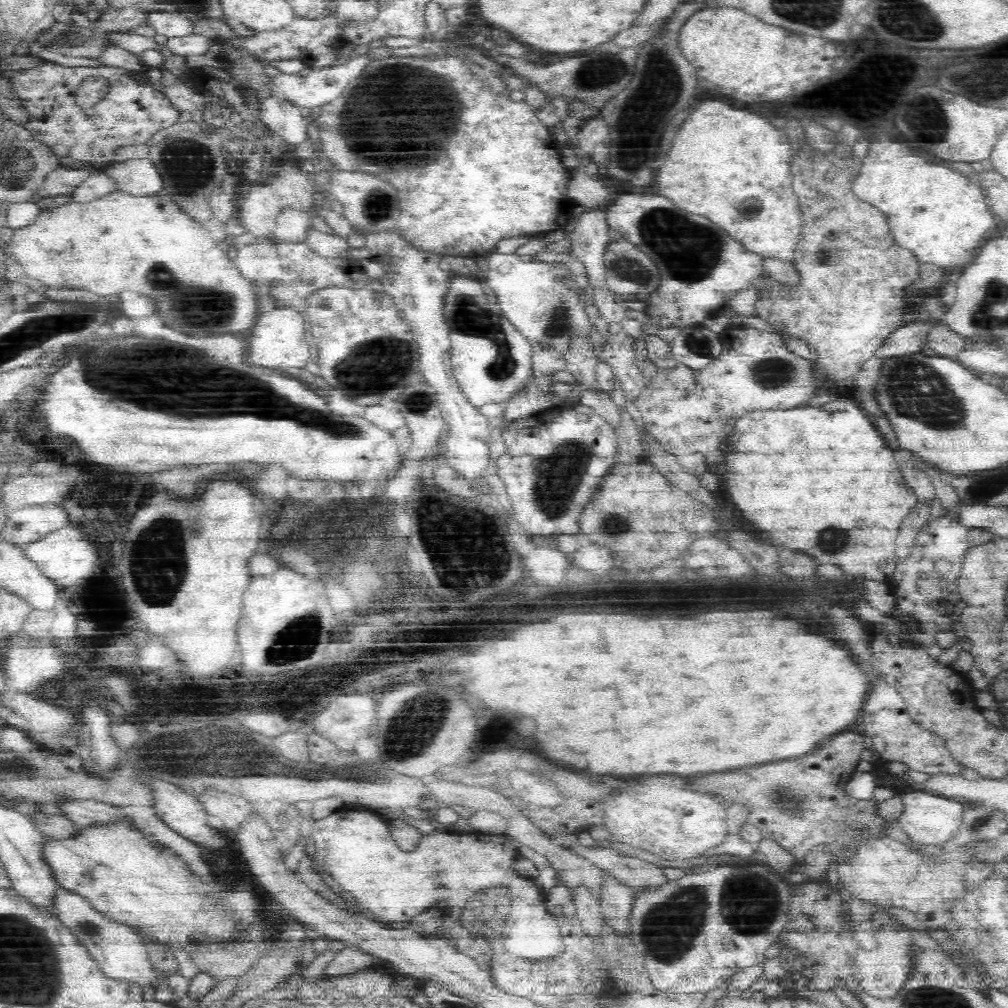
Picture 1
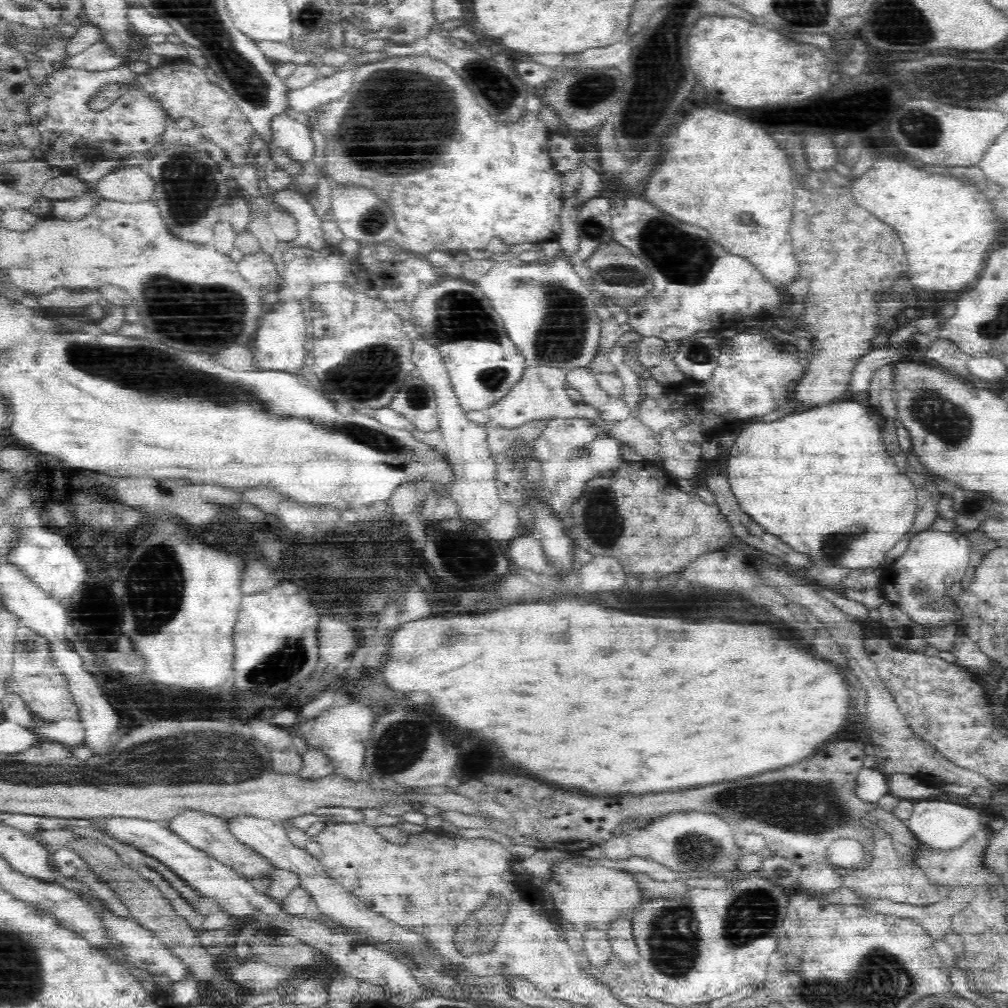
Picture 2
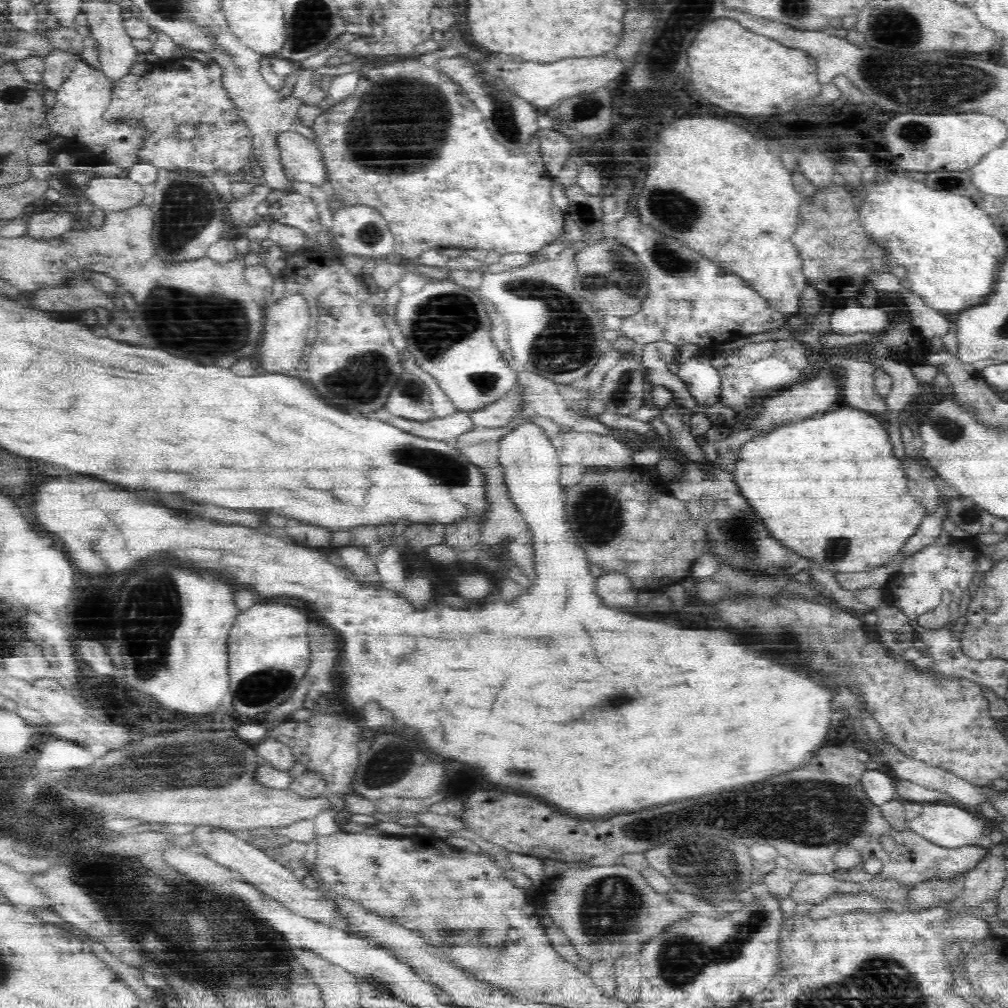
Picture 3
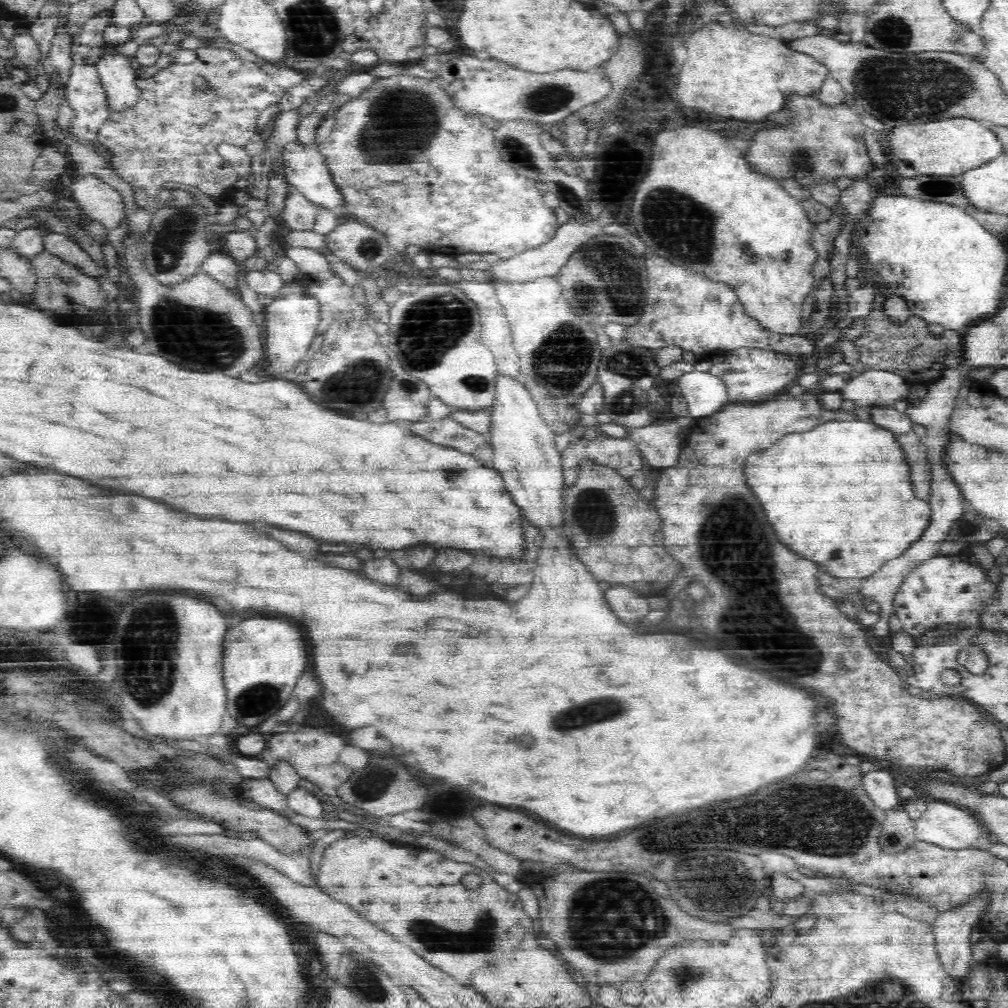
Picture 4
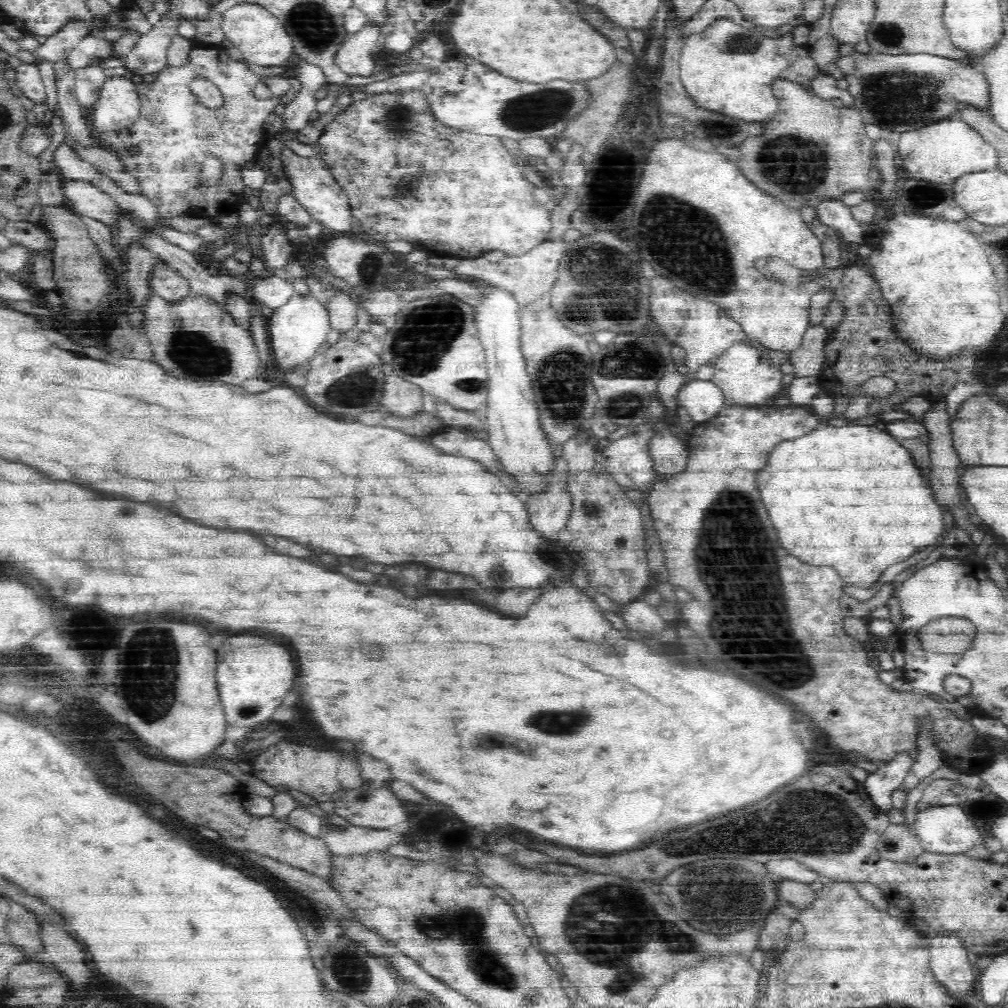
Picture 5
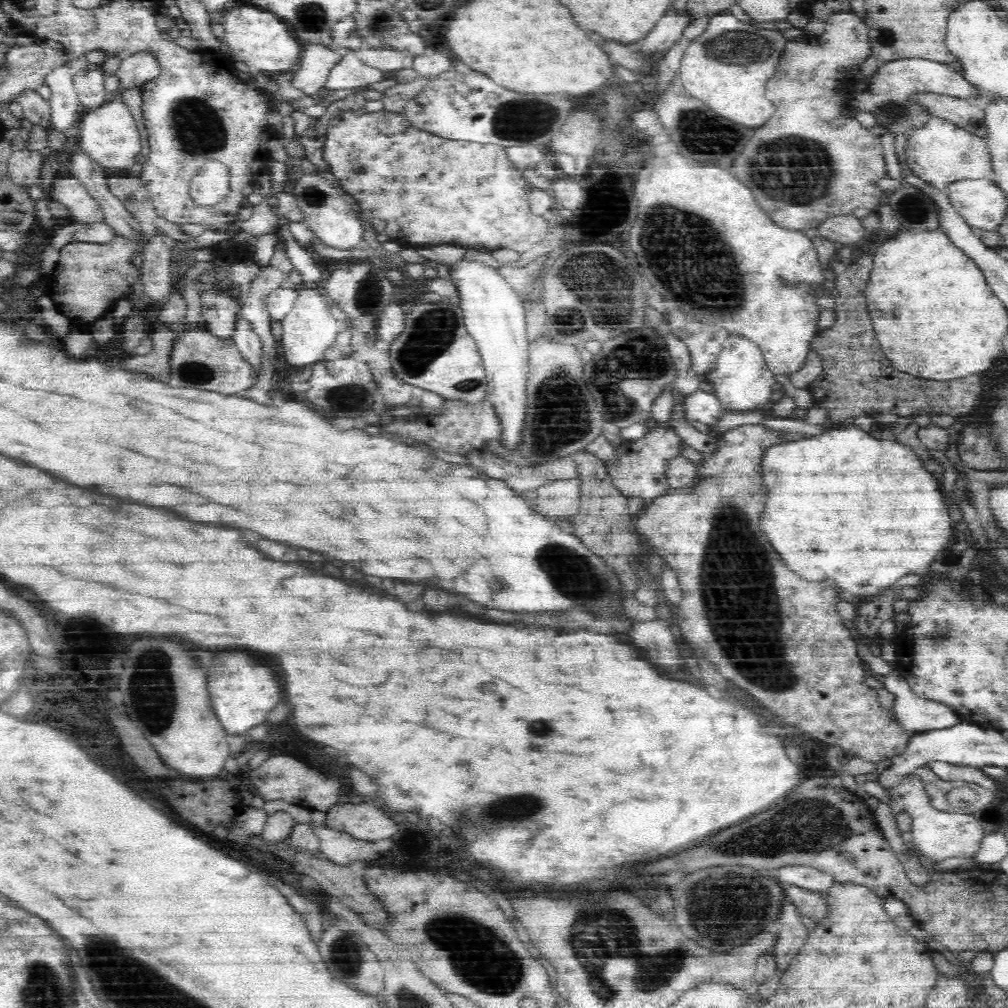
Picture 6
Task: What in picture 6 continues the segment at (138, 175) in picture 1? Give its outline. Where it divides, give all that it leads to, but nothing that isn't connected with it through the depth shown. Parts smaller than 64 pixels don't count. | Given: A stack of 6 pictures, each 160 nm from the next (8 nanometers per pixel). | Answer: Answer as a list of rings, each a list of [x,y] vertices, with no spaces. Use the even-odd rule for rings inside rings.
[[[59,177],[51,184],[51,195],[68,207],[75,221],[104,221],[101,204],[90,195],[85,184],[78,177]]]

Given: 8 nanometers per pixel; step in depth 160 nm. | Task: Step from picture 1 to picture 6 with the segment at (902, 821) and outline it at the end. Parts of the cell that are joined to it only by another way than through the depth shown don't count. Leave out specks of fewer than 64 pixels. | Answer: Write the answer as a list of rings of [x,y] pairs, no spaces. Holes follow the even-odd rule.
[[[910,776],[900,785],[889,790],[894,794],[894,811],[900,807],[906,807],[913,821],[911,830],[913,832],[912,845],[921,854],[923,859],[939,862],[944,858],[958,856],[973,856],[979,852],[984,829],[982,824],[972,814],[958,813],[958,810],[938,810],[930,804],[927,794],[923,792],[923,784],[919,777]]]

